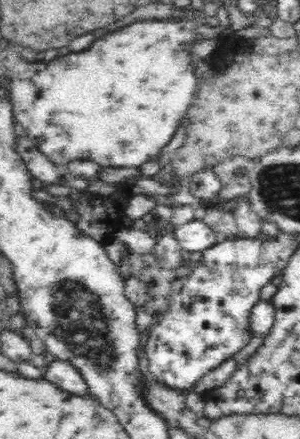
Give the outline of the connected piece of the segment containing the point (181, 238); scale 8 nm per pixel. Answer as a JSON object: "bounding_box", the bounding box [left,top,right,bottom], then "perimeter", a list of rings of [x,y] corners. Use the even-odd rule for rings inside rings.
{"bounding_box":[173,219,216,251],"perimeter":[[[193,219],[180,226],[176,226],[173,230],[173,236],[181,249],[185,251],[202,251],[209,249],[216,244],[215,232],[207,226],[203,220]]]}

